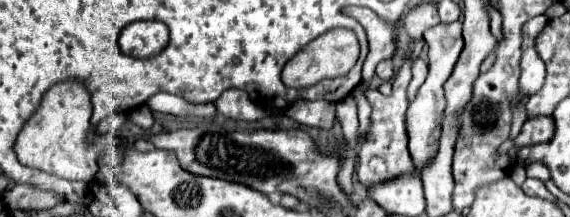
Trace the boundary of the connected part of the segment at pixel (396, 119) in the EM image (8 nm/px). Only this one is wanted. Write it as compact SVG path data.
M405 60L395 76L391 96L383 96L379 90L367 90L365 96L373 108L371 112L371 128L367 138L361 142L361 152L359 152L359 166L357 166L357 176L361 184L367 188L373 188L375 184L393 180L403 174L415 174L409 150L407 150L407 130L405 130L405 112L409 106L407 100L407 86L412 79L413 60Z

